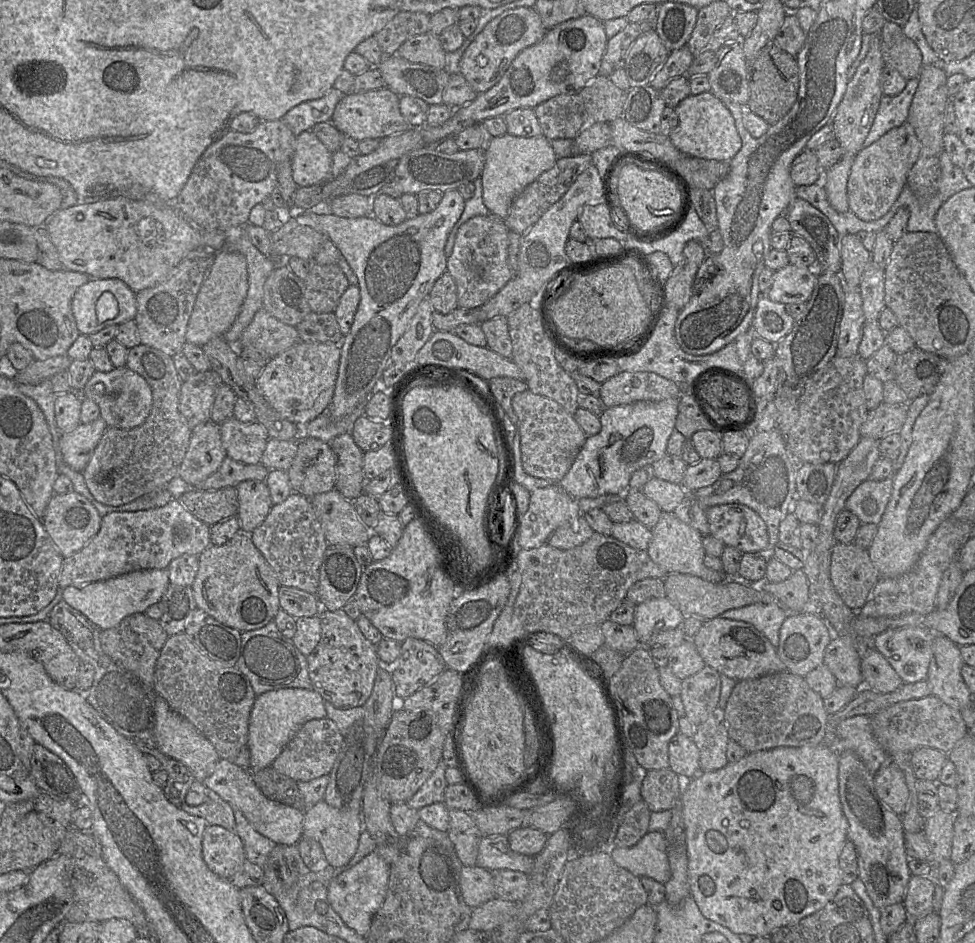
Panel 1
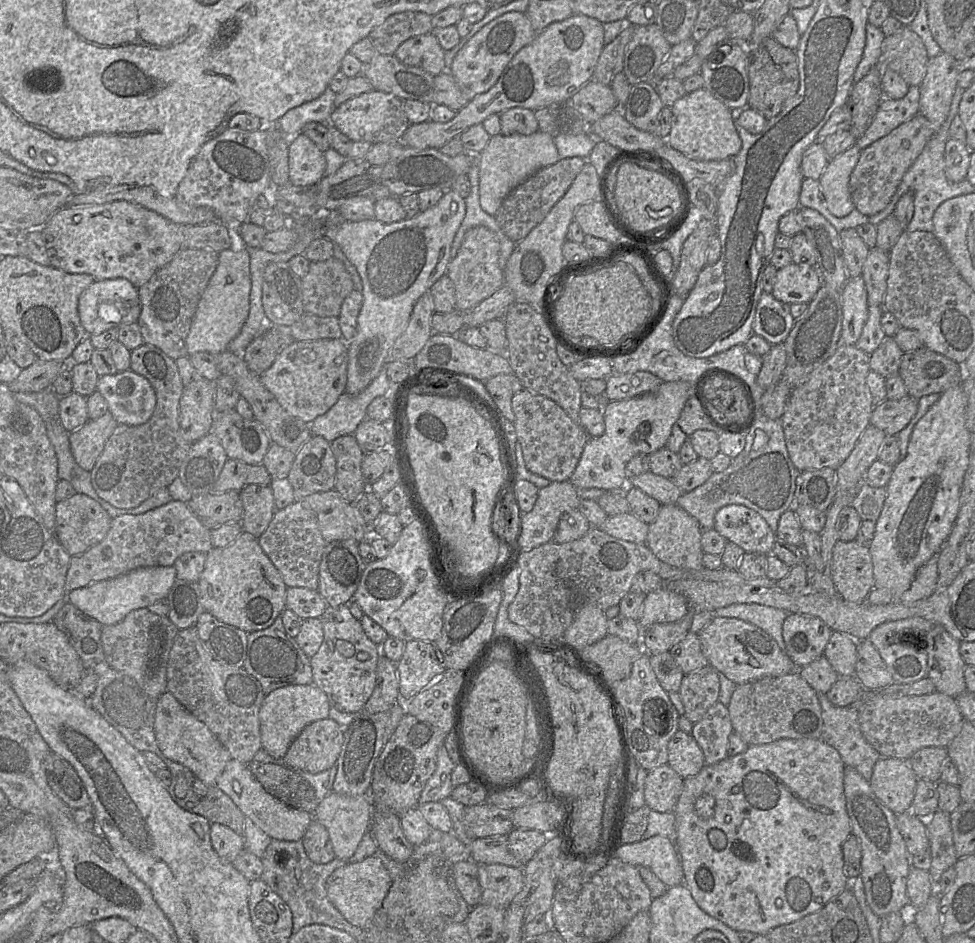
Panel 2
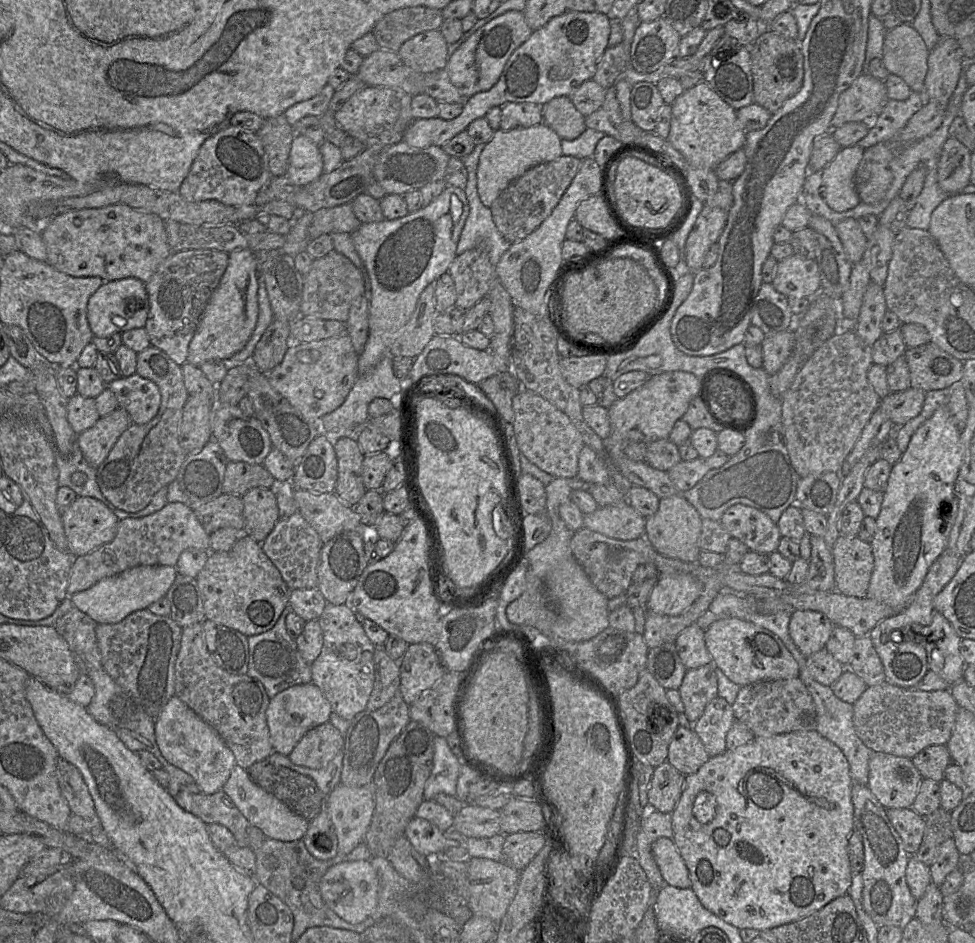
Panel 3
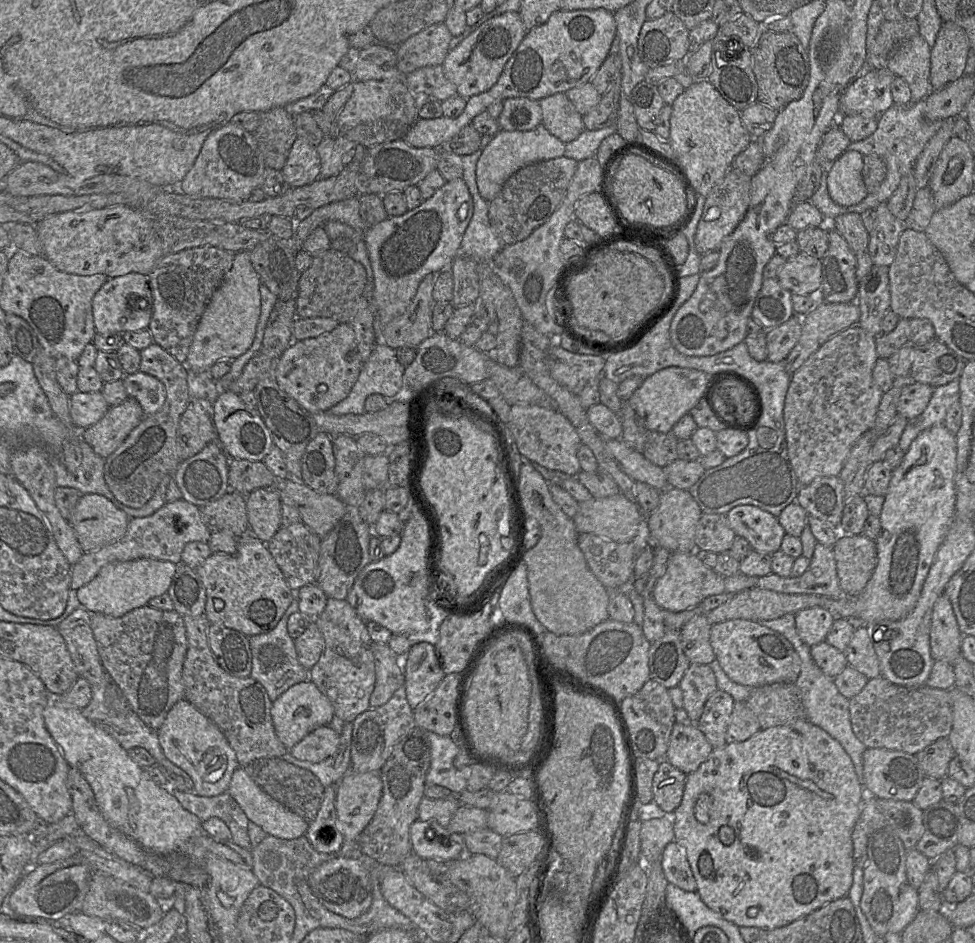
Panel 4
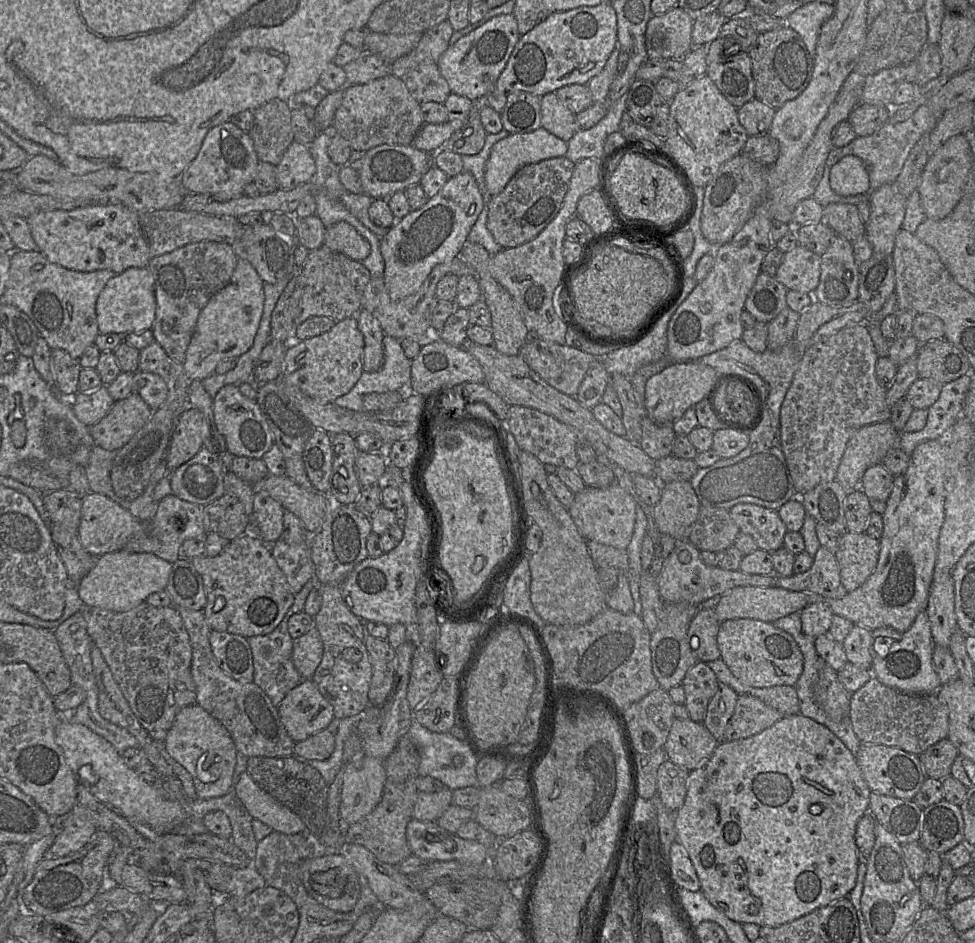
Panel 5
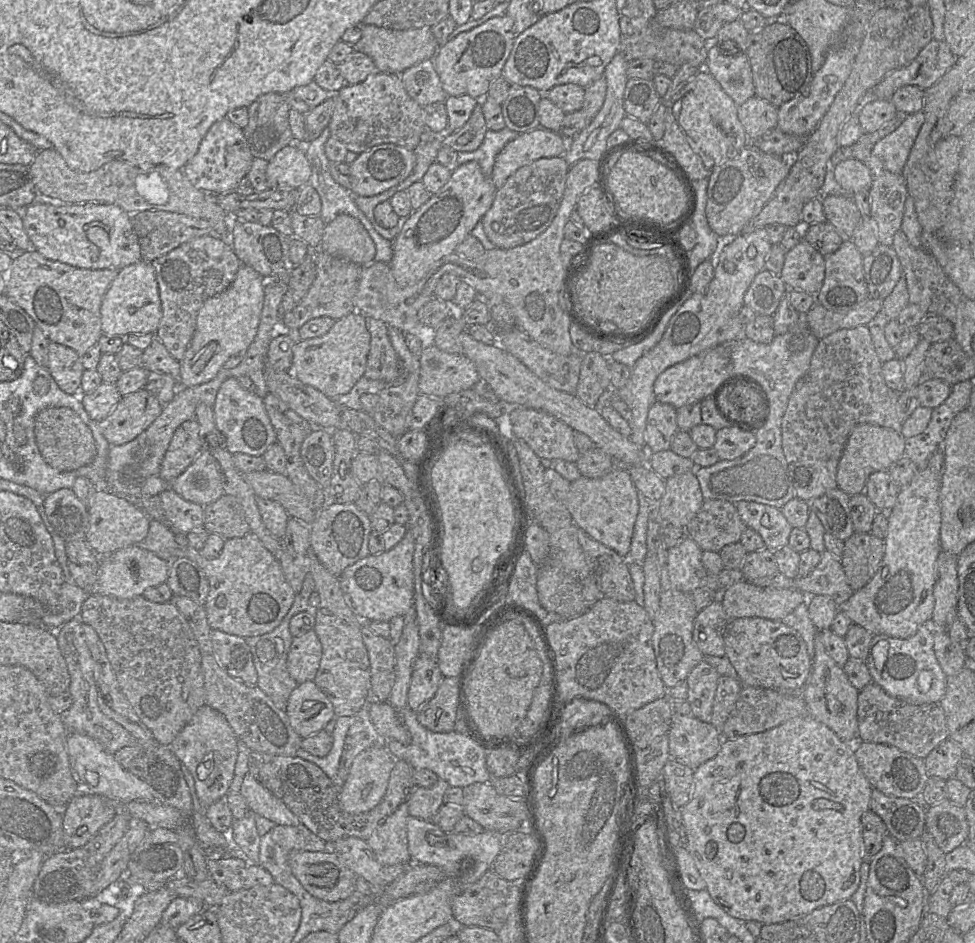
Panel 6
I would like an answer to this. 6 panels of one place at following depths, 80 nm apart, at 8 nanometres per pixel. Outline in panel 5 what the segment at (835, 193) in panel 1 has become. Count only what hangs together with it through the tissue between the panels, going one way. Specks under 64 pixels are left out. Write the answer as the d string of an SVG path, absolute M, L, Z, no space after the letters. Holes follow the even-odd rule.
M846 156L830 172L830 186L840 196L870 193L870 177L864 161L857 156Z

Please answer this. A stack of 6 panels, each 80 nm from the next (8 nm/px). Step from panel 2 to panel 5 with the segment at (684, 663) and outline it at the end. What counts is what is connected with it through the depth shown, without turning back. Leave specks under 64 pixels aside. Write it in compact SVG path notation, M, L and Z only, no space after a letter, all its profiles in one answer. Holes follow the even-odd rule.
M699 608L689 624L688 643L698 661L710 662L720 657L717 635L722 622L714 609Z

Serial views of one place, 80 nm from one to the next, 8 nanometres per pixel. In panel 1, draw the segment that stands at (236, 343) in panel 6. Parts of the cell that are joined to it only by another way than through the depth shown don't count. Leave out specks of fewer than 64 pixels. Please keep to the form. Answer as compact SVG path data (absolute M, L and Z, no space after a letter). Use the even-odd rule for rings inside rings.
M217 251L209 273L197 294L187 326L186 342L201 347L214 337L222 337L239 314L247 290L248 274L245 257L238 252Z

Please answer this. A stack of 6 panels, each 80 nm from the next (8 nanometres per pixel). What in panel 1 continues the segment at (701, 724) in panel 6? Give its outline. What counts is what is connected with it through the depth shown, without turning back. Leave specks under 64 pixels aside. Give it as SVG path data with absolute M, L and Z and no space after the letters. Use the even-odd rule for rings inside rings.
M678 732L668 745L669 768L683 780L691 780L700 772L699 749L693 738Z

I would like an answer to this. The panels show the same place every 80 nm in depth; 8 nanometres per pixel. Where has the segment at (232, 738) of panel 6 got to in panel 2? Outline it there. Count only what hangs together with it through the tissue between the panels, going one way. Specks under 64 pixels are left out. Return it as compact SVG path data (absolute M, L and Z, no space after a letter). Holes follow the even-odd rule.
M164 692L156 701L154 732L161 752L170 760L187 767L197 779L209 787L215 786L227 762L232 759L229 751L209 728L169 692Z

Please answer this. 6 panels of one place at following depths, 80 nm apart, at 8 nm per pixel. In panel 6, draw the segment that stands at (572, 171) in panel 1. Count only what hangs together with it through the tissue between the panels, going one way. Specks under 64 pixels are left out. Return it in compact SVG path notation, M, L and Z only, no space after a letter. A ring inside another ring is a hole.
M566 158L526 163L496 188L483 215L484 228L494 245L511 246L526 242L551 223L561 204L569 169Z

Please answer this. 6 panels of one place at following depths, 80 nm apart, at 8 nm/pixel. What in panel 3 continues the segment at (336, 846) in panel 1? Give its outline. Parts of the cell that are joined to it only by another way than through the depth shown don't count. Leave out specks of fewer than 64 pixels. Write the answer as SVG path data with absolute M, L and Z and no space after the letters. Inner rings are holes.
M373 781L361 787L350 787L339 783L326 797L326 805L338 838L337 855L348 855L358 844L364 842L370 826L375 809Z

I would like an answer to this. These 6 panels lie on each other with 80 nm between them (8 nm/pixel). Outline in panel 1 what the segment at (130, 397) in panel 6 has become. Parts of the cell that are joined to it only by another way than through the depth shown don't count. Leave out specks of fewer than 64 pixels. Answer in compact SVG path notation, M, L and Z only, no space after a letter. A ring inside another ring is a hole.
M102 418L89 424L80 424L72 432L62 434L59 446L65 463L82 473L108 426Z

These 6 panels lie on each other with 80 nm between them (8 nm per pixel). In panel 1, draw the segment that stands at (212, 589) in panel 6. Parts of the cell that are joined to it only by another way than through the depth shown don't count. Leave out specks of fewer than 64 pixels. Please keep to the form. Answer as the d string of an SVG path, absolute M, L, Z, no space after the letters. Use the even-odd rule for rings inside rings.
M239 531L224 545L210 544L198 555L198 571L191 585L197 608L220 623L240 632L261 628L270 622L280 609L280 584L274 570L254 546L250 535Z

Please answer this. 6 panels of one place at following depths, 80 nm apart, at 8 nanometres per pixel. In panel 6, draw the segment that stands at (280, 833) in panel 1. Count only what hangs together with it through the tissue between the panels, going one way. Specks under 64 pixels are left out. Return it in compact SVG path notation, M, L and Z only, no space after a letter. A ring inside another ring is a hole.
M249 772L244 776L239 793L253 812L276 825L295 826L301 823L281 799L263 787Z

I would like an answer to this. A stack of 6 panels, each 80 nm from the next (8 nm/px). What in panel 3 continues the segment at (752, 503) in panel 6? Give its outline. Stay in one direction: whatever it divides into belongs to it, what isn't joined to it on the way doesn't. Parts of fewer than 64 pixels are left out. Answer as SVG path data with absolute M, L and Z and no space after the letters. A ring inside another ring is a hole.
M743 504L728 508L720 522L732 538L744 543L749 551L760 554L777 551L782 538L777 524L768 515Z

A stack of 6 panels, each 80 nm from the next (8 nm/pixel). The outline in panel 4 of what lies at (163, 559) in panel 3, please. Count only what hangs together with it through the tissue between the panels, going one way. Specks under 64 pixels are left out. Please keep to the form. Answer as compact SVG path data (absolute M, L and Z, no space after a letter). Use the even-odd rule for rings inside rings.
M184 499L165 503L154 514L143 518L130 518L124 536L118 541L94 551L84 553L71 565L70 589L78 590L92 581L101 568L113 562L126 562L137 559L155 559L180 562L184 546L193 541L207 543L211 532L203 523L199 506Z

